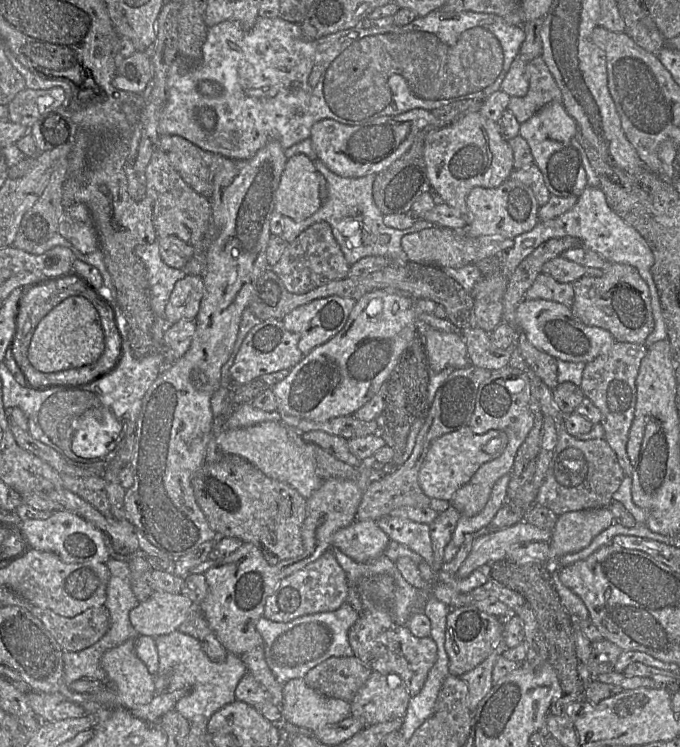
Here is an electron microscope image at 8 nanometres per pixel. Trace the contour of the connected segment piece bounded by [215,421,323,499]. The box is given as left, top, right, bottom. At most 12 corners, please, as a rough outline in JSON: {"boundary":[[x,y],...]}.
{"boundary":[[281,422],[215,440],[305,499],[323,483],[316,444]]}

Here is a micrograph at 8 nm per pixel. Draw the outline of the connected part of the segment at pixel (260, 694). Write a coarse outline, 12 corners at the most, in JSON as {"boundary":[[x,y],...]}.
{"boundary":[[250,673],[239,681],[235,698],[272,723],[283,721],[281,706]]}

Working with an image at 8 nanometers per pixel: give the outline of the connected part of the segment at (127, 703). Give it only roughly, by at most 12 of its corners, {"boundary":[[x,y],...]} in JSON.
{"boundary":[[135,640],[107,650],[90,700],[133,709],[156,696]]}

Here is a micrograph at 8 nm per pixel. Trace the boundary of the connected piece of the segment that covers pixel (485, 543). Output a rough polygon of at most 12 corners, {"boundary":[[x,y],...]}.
{"boundary":[[526,521],[476,540],[459,579],[507,557],[523,542],[550,543],[552,531]]}

